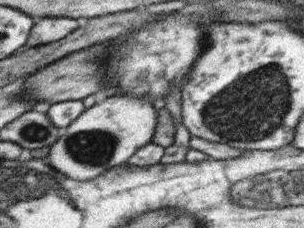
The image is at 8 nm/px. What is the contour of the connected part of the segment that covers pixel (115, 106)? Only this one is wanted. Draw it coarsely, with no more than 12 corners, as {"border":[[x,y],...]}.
{"border":[[113,95],[51,145],[48,165],[94,179],[152,142],[153,102]]}

